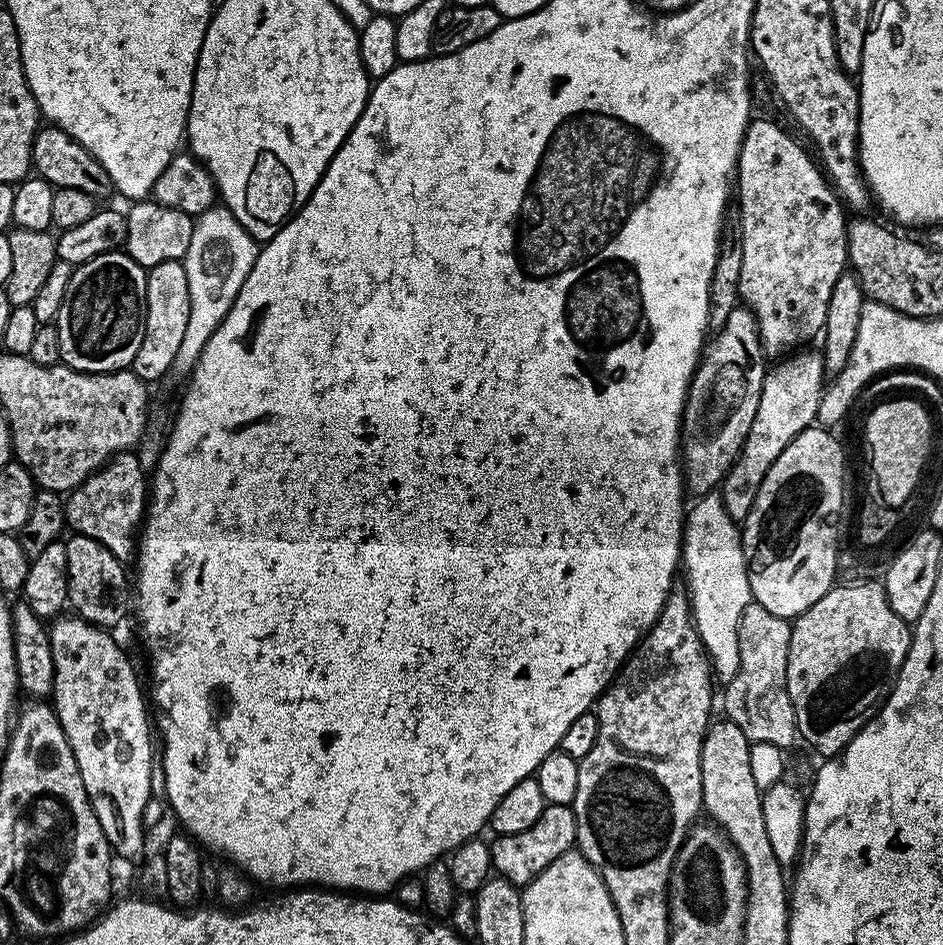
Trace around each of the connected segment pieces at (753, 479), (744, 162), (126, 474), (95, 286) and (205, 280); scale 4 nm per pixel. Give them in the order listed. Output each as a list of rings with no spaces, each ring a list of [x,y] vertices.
[[[800,350],[767,369],[764,373],[762,394],[758,398],[758,414],[754,414],[754,422],[750,426],[750,434],[744,440],[731,470],[724,475],[724,482],[718,491],[722,502],[726,502],[726,510],[730,510],[730,518],[743,522],[754,506],[754,498],[758,498],[758,490],[766,478],[766,470],[790,446],[792,439],[802,430],[817,423],[816,415],[820,400],[826,389],[826,373],[824,358],[819,351]]]
[[[756,118],[749,123],[740,147],[740,157],[736,163],[734,180],[738,185],[738,196],[740,192],[740,296],[744,299],[741,301],[743,307],[750,309],[754,314],[756,325],[760,331],[760,342],[764,346],[765,357],[784,358],[803,349],[807,345],[804,344],[807,340],[812,340],[815,336],[817,339],[824,331],[826,306],[830,306],[830,294],[834,291],[834,282],[838,282],[838,278],[845,272],[848,264],[848,230],[846,215],[844,216],[845,209],[842,207],[840,197],[826,179],[825,173],[818,167],[817,161],[815,159],[812,161],[808,157],[807,150],[786,129],[779,128],[772,120]]]
[[[135,451],[119,452],[67,493],[64,518],[67,527],[75,535],[94,538],[94,542],[106,546],[114,558],[128,562],[133,559],[138,548],[138,529],[146,515],[149,495],[150,484],[146,473],[139,466]]]
[[[123,250],[98,254],[90,262],[75,265],[54,321],[61,361],[79,372],[131,369],[144,337],[147,281],[147,271]]]
[[[213,205],[210,210],[203,212],[195,219],[194,226],[189,249],[182,261],[186,270],[186,282],[189,283],[189,321],[186,322],[178,353],[174,354],[172,367],[162,381],[162,386],[168,390],[178,384],[183,385],[191,375],[210,335],[229,313],[260,249],[259,243],[223,205]]]

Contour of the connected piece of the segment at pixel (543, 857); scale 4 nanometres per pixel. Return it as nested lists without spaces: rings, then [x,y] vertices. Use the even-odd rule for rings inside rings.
[[[545,804],[544,812],[530,826],[530,830],[521,830],[519,834],[506,834],[505,836],[496,836],[491,841],[492,849],[492,867],[495,875],[505,876],[510,883],[517,886],[527,886],[528,883],[554,858],[562,854],[573,851],[576,842],[576,819],[574,810],[570,804]]]

